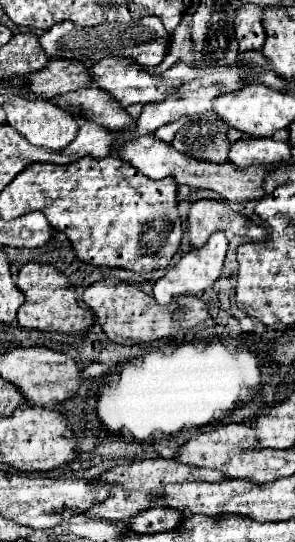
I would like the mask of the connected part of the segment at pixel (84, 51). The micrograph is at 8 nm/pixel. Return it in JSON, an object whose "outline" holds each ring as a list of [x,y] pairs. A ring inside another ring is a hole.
{"outline":[[[144,17],[140,21],[132,21],[128,25],[120,23],[102,23],[96,27],[78,27],[72,21],[64,21],[54,25],[40,37],[40,45],[48,57],[64,57],[64,59],[84,59],[84,61],[100,61],[100,57],[124,55],[132,57],[140,65],[160,65],[168,53],[170,33],[166,33],[162,21],[158,17]]]}

